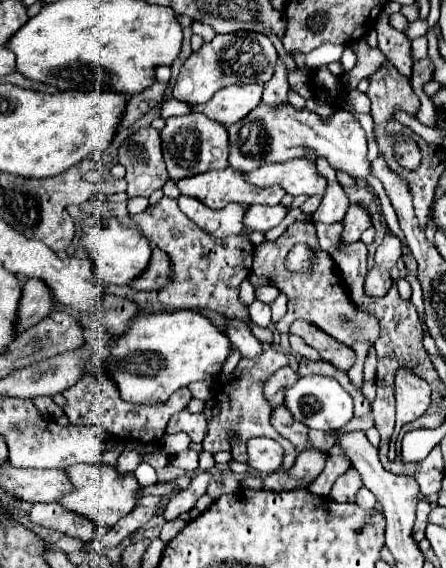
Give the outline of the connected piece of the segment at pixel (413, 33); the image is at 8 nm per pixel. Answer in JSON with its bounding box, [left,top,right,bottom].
[405,18,429,40]

